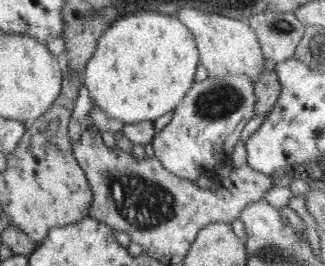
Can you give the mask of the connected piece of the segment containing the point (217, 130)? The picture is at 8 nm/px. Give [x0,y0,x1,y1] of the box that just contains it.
[154,74,255,179]

